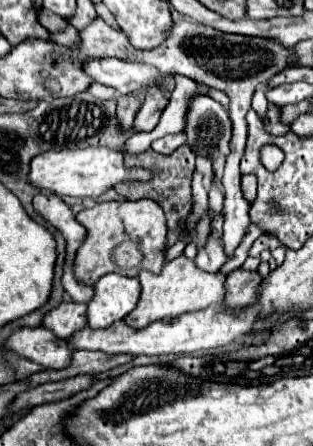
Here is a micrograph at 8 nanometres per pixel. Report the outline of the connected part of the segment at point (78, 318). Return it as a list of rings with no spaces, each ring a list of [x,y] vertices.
[[[63,300],[57,308],[49,310],[43,318],[43,326],[55,332],[55,336],[67,340],[75,330],[85,326],[85,304]]]

